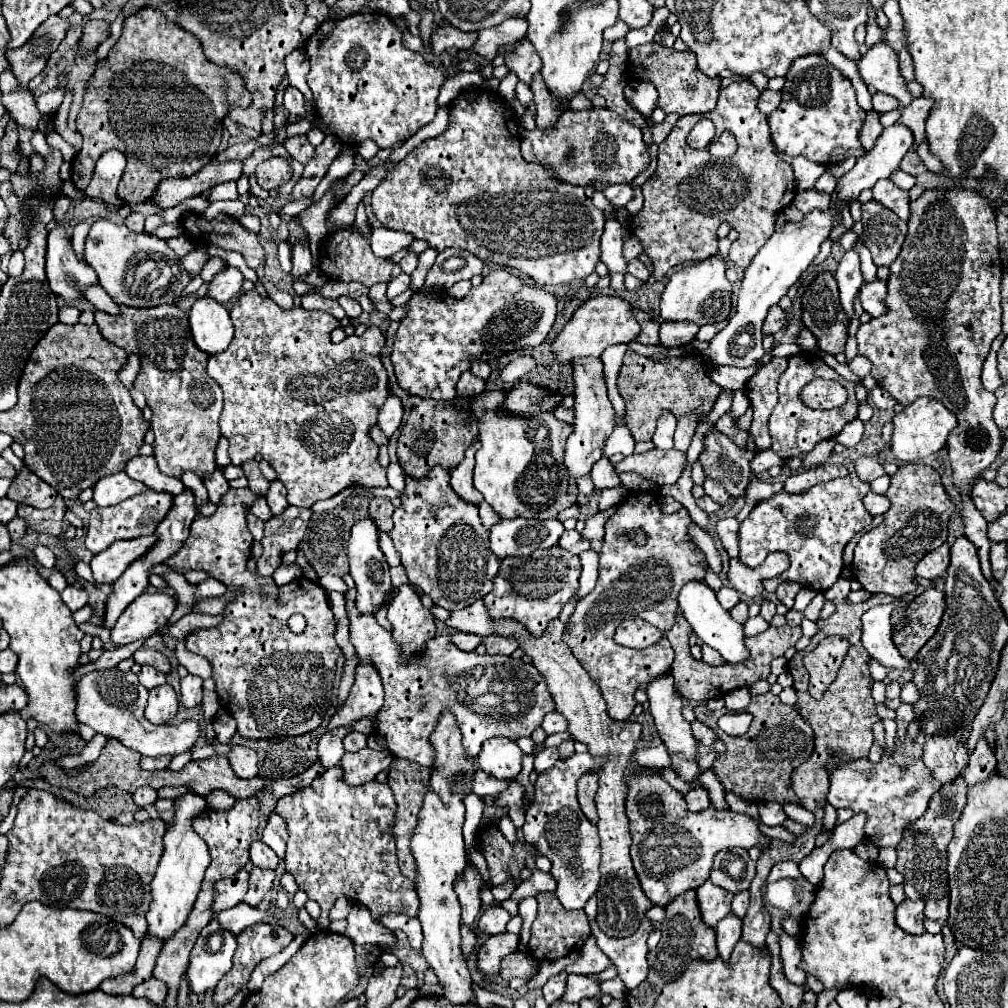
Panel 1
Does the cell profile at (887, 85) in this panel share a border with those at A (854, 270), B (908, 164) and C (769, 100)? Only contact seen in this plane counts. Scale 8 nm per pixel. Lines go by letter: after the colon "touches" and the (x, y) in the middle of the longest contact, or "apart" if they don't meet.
A: apart
B: apart
C: apart

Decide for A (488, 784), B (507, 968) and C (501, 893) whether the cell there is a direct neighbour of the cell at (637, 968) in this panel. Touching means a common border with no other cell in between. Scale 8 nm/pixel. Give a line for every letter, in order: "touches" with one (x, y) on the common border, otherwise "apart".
A: apart
B: apart
C: apart

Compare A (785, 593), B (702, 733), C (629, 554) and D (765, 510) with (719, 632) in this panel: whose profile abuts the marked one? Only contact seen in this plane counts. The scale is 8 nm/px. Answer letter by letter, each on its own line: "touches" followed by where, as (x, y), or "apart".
A: apart
B: apart
C: touches (680, 590)
D: apart

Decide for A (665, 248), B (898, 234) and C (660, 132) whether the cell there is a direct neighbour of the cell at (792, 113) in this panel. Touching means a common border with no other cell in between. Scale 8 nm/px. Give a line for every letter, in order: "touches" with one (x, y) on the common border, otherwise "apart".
A: touches (770, 134)
B: apart
C: apart

